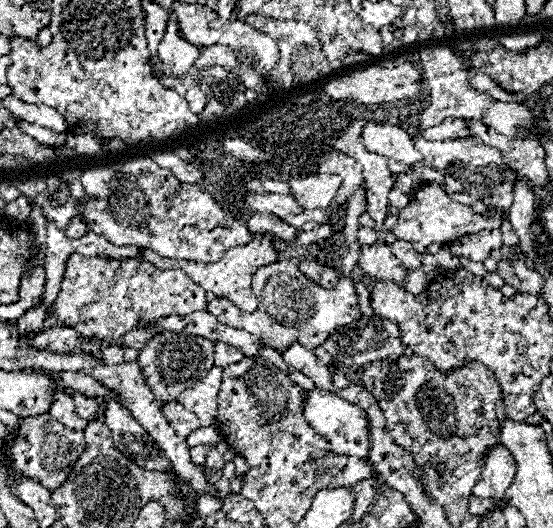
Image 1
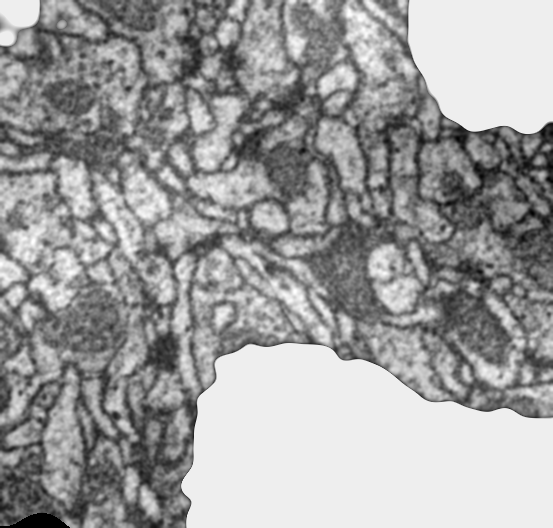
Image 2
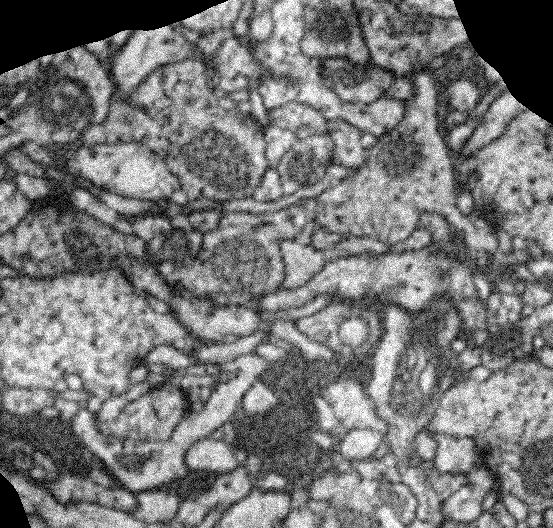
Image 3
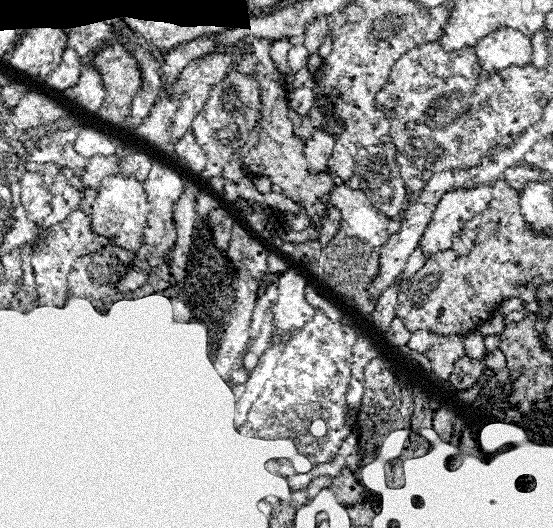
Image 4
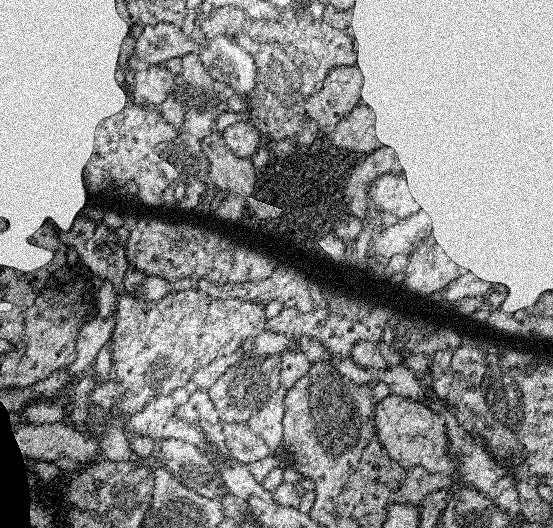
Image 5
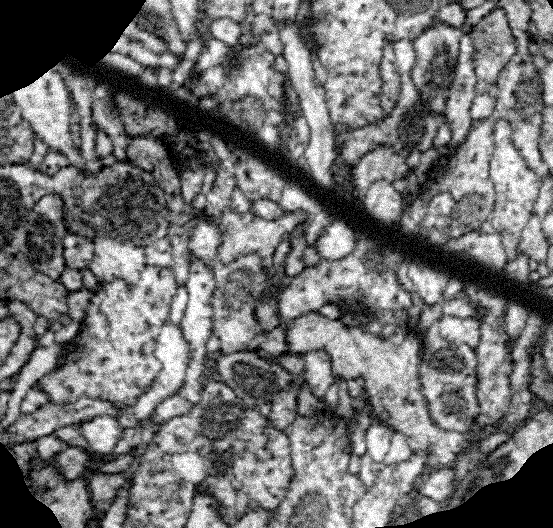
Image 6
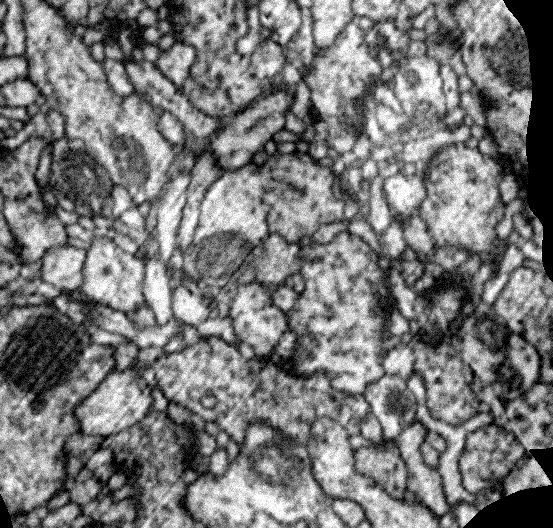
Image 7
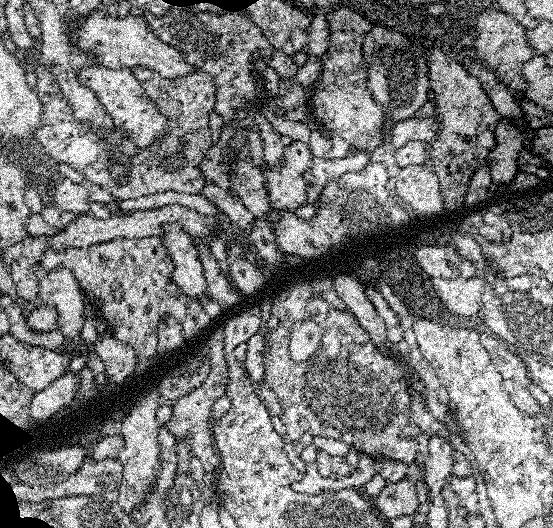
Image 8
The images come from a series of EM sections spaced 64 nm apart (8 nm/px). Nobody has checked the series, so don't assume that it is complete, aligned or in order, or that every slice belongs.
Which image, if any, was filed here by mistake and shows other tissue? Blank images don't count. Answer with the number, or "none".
7

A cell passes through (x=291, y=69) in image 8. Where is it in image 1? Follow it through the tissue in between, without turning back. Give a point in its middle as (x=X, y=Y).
(x=515, y=271)

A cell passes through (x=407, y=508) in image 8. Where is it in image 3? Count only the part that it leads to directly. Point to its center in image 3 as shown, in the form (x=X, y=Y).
(x=536, y=294)

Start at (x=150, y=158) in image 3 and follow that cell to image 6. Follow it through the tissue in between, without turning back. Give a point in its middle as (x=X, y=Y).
(x=172, y=351)

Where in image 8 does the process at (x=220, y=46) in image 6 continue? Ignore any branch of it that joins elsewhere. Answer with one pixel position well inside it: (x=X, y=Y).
(x=340, y=468)

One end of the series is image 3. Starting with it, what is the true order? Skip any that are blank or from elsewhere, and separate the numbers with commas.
3, 5, 1, 4, 6, 2, 8

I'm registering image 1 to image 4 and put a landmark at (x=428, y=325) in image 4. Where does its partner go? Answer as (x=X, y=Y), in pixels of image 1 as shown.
(x=228, y=386)

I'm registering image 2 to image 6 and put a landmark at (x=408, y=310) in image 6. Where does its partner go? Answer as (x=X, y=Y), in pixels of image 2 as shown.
(x=298, y=117)

